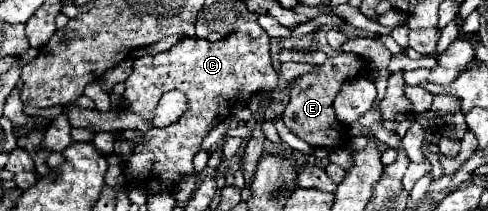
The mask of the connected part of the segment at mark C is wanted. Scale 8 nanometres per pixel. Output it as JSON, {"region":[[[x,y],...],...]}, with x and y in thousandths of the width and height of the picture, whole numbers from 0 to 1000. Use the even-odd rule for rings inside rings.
{"region":[[[506,104],[445,199],[395,171],[375,180],[342,246],[281,275],[264,370],[256,379],[252,512],[305,578],[330,445],[371,427],[383,455],[383,521],[375,559],[338,607],[273,616],[293,654],[293,682],[277,682],[273,730],[252,758],[252,891],[285,891],[297,919],[355,910],[379,834],[408,844],[412,825],[395,796],[395,739],[412,711],[412,673],[432,626],[432,588],[477,559],[482,531],[494,531],[506,502],[518,445],[564,417],[568,341],[555,313],[551,171],[527,104]]]}

